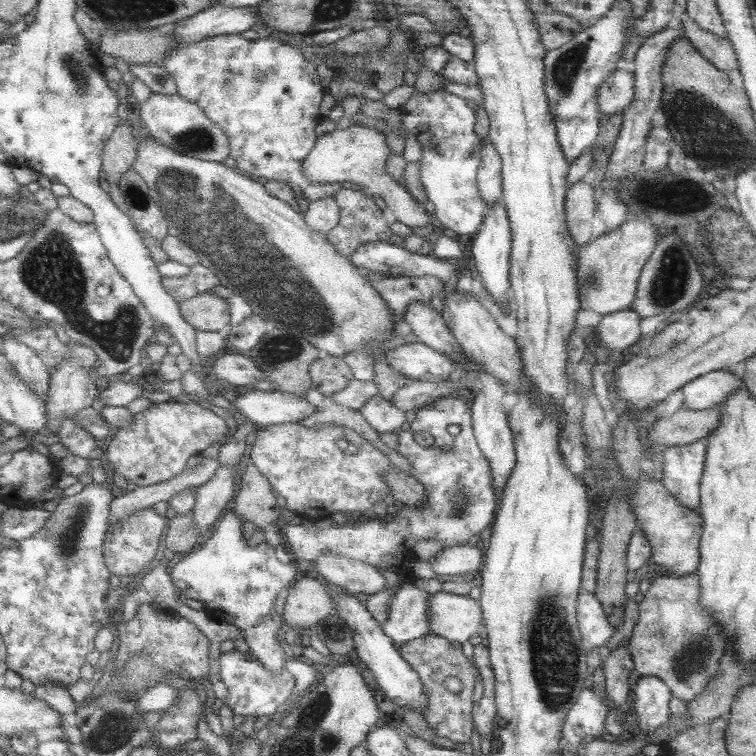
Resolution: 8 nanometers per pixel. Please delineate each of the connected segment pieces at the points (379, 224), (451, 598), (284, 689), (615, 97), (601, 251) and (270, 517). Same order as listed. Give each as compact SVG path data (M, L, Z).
M341 188L337 194L335 194L339 206L341 206L341 222L339 226L329 232L329 242L347 258L351 258L351 254L355 254L355 250L359 250L361 246L367 246L367 244L373 244L373 242L387 242L391 234L391 224L385 220L383 216L383 210L375 204L375 198L371 198L369 194L361 192L361 190L345 190Z
M447 592L431 596L431 634L463 644L479 632L487 632L479 600Z
M227 652L219 656L219 678L227 686L229 694L223 700L225 706L233 710L233 714L239 716L271 716L277 714L277 708L289 700L293 700L297 692L297 680L295 676L285 668L283 672L269 670L259 658L255 658L251 652Z
M615 68L597 90L599 114L621 114L629 106L629 102L633 102L633 90L633 72Z
M635 216L619 224L615 230L605 232L603 236L593 236L589 244L585 244L585 248L579 248L575 278L579 288L581 310L593 310L601 316L627 310L635 298L639 274L647 264L647 258L651 256L657 242L659 234L651 228L651 224Z
M249 462L241 476L241 488L235 500L235 512L239 512L239 518L259 526L261 530L275 524L275 520L281 518L277 498L279 496L275 494L269 478Z

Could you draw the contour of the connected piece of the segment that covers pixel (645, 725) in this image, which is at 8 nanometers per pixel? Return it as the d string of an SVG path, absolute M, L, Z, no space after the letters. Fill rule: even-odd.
M639 678L631 688L631 722L641 730L641 734L653 734L669 720L669 688L659 678Z

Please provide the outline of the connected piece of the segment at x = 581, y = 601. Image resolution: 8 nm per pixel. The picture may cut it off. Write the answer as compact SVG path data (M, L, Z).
M579 592L577 594L577 628L581 634L581 640L589 648L601 648L607 638L615 632L615 628L609 624L607 614L601 608L601 602L591 592Z

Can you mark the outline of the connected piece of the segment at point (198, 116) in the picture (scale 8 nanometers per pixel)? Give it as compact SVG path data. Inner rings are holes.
M153 94L147 102L141 104L141 120L149 130L151 138L175 148L185 156L195 156L197 160L221 164L231 162L231 138L227 136L227 132L221 130L199 104L189 102L181 94Z

